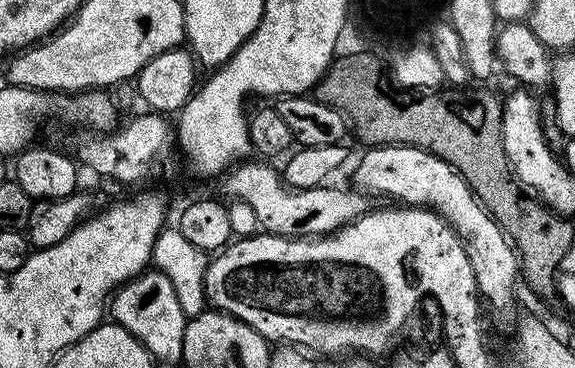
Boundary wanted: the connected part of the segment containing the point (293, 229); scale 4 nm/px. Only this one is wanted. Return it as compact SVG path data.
M237 163L223 177L224 188L230 195L236 196L232 198L252 207L256 223L265 233L293 238L328 236L339 233L344 225L351 224L353 220L369 211L369 197L363 191L353 190L351 187L328 188L329 186L297 190L284 183L277 169L275 172L268 164L252 163Z

